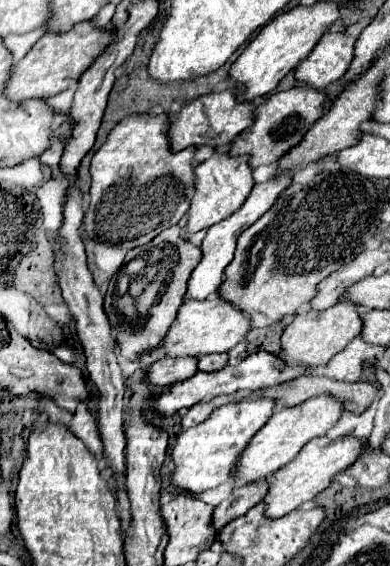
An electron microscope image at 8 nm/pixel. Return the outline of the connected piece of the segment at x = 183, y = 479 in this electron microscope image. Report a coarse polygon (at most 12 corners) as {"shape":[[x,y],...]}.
{"shape":[[269,398],[229,402],[183,430],[171,486],[201,494],[233,480],[271,418]]}

